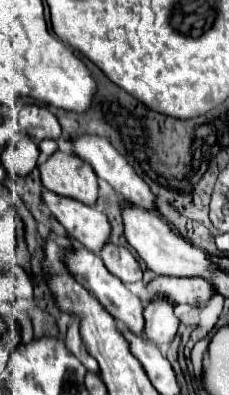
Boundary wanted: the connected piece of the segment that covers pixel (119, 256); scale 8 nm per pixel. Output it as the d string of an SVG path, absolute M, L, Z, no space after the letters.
M105 244L105 248L101 250L101 260L105 262L105 266L109 268L109 272L113 276L117 276L123 284L131 284L141 280L141 266L135 260L135 256L117 244Z

